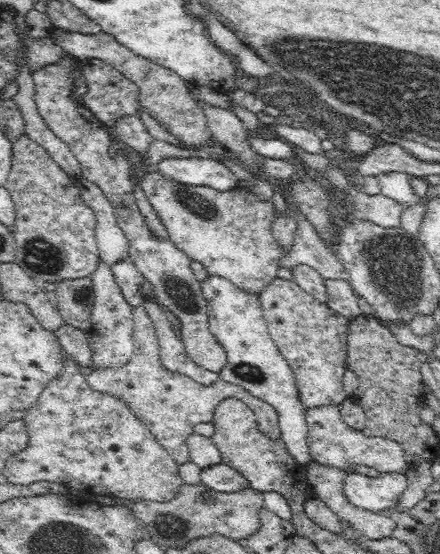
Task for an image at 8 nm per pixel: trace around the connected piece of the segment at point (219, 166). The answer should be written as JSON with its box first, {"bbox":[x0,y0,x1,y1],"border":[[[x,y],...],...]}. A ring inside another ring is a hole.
{"bbox":[156,156,239,193],"border":[[[167,156],[157,165],[156,171],[170,181],[182,185],[207,186],[224,193],[239,191],[239,178],[225,164],[197,156],[175,158]]]}

